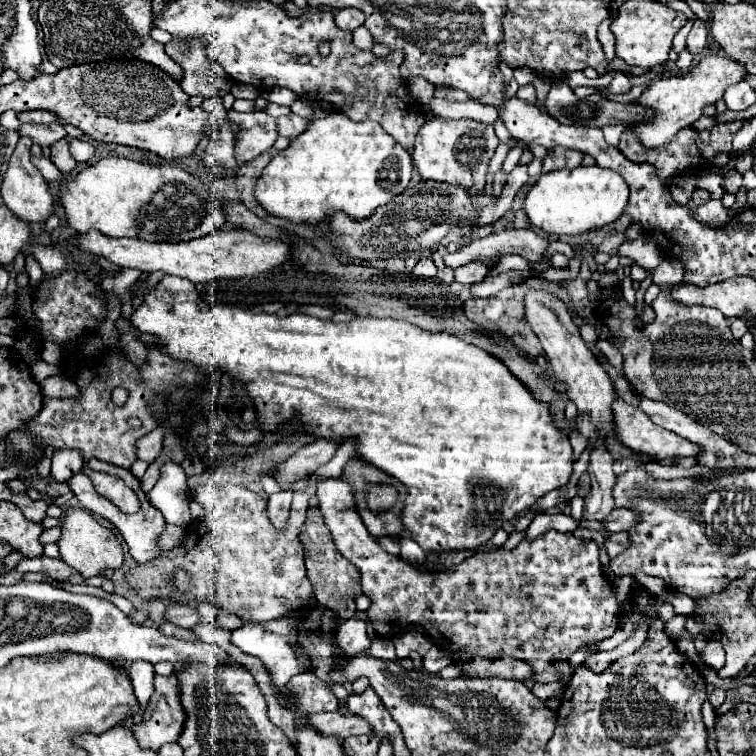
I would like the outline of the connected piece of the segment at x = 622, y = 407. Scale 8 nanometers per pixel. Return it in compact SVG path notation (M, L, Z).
M620 397L614 401L612 411L614 411L614 417L616 417L616 419L614 419L614 423L616 423L616 433L614 433L614 437L616 437L618 441L622 441L626 447L630 447L632 451L646 453L646 455L650 455L650 457L656 459L656 461L658 461L658 459L670 459L670 457L676 457L676 455L680 455L680 457L694 457L696 453L702 453L702 447L700 447L700 445L696 445L696 443L692 443L692 441L688 441L688 439L678 437L674 431L668 431L668 429L662 429L662 427L654 425L644 411L640 411L640 409L634 407L634 405L628 405L628 403L622 401Z

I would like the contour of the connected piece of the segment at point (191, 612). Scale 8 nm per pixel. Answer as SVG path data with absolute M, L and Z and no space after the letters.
M172 605L166 611L166 619L172 621L174 625L178 625L178 627L192 629L192 627L196 627L200 623L200 613L192 605Z

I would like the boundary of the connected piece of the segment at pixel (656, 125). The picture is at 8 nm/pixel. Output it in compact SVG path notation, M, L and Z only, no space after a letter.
M710 53L702 57L702 61L698 61L690 73L680 73L668 79L654 81L638 101L642 101L642 105L652 105L654 109L658 109L658 117L654 121L646 121L638 125L638 129L634 131L638 133L644 147L660 147L668 143L678 133L678 129L692 125L702 115L702 109L706 105L720 101L724 97L726 87L740 83L744 75L746 75L746 67L742 63L718 53Z

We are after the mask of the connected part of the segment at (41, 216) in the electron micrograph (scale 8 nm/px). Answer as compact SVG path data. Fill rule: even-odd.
M20 137L18 145L10 157L4 181L2 181L2 199L18 219L30 221L30 223L46 223L46 219L54 211L54 199L52 199L52 193L50 193L46 179L42 177L42 173L32 163L30 147L32 147L32 139Z

